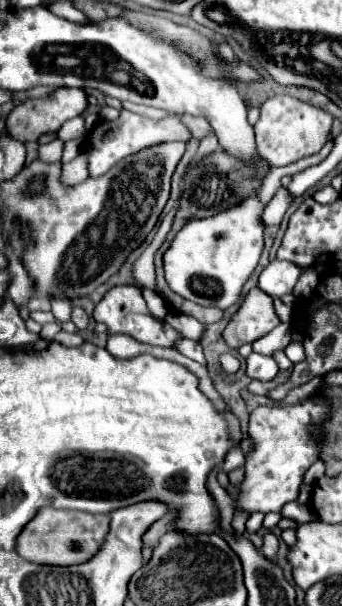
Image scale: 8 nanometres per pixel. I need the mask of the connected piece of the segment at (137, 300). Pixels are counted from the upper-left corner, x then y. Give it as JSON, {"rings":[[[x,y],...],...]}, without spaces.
{"rings":[[[115,285],[113,289],[109,289],[105,293],[105,297],[99,301],[99,305],[95,307],[93,317],[95,317],[95,321],[105,323],[109,333],[127,333],[141,343],[171,347],[173,341],[179,339],[179,333],[175,333],[173,327],[169,327],[167,323],[161,323],[159,319],[155,319],[151,315],[151,311],[147,309],[147,303],[141,295],[141,289],[137,285]]]}

